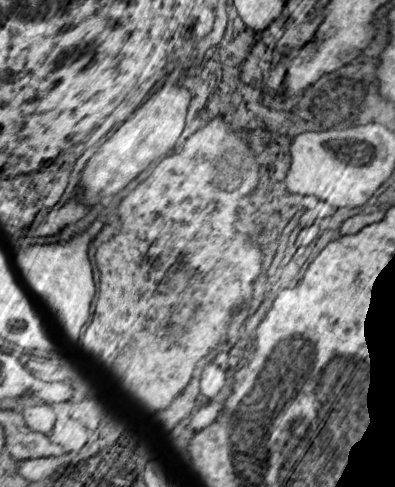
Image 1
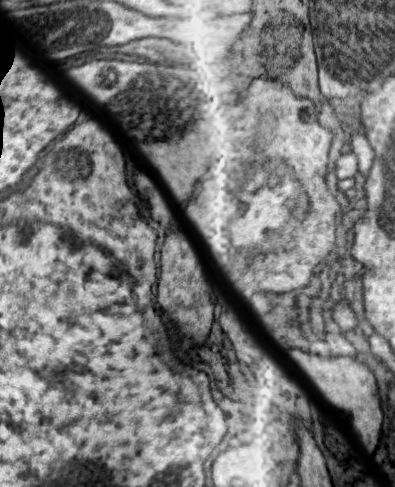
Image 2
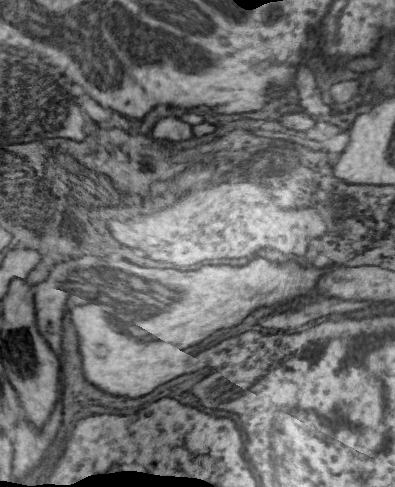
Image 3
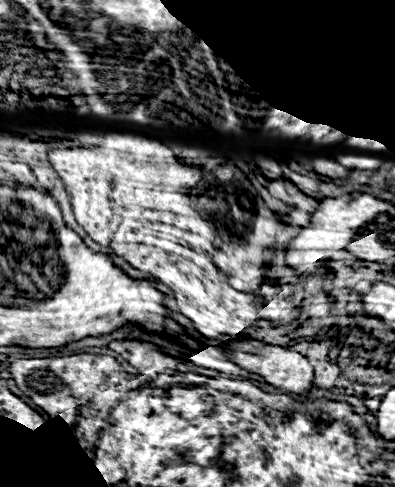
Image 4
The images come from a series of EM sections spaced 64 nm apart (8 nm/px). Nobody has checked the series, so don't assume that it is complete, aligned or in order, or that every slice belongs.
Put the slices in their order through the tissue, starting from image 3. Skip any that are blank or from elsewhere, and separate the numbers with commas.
3, 4, 1, 2

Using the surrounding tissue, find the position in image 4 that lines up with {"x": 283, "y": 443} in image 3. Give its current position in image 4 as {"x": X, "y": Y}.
{"x": 113, "y": 442}

